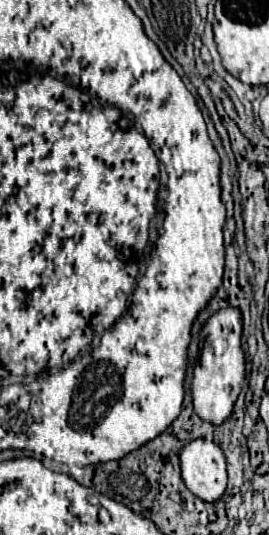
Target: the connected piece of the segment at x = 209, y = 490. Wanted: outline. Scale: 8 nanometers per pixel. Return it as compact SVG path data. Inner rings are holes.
M208 438L186 442L180 452L186 488L206 502L222 498L226 490L226 460L222 448Z

